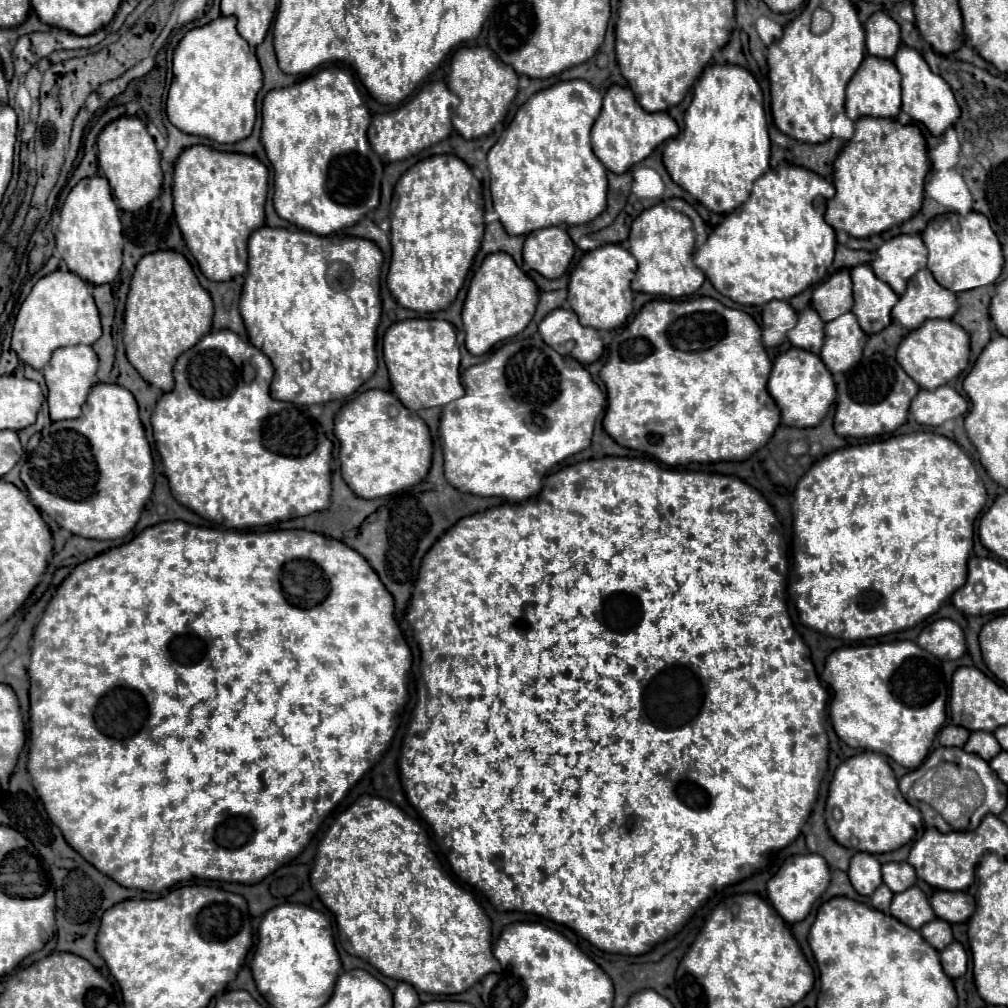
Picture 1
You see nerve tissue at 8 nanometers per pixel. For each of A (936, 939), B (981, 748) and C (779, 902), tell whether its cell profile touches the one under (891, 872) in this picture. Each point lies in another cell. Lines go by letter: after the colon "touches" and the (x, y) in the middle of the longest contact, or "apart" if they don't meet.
A: apart
B: apart
C: apart

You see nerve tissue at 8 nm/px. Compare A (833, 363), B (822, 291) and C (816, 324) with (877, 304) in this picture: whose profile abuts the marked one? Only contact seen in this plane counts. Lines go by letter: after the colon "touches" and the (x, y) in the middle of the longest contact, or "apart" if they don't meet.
A: touches (859, 323)
B: touches (852, 289)
C: apart

